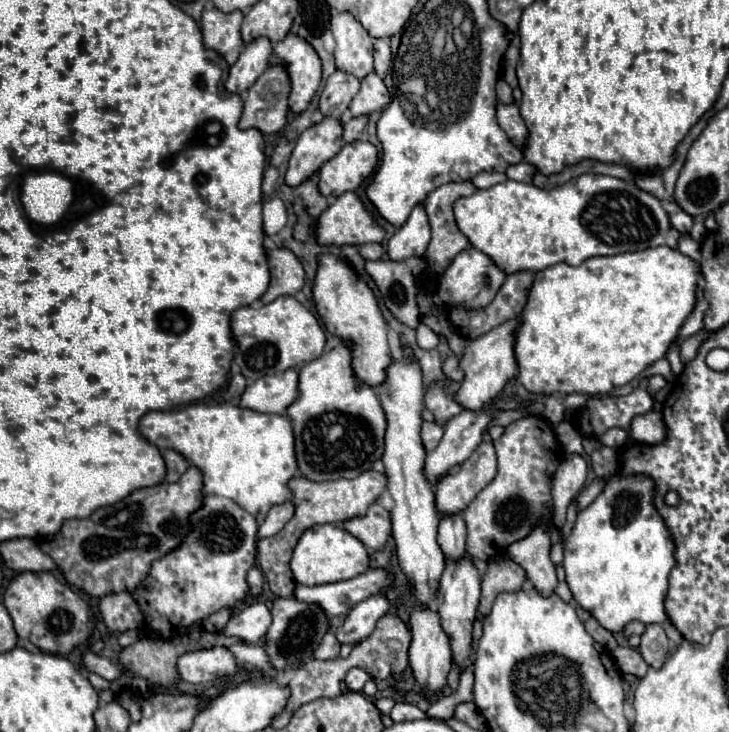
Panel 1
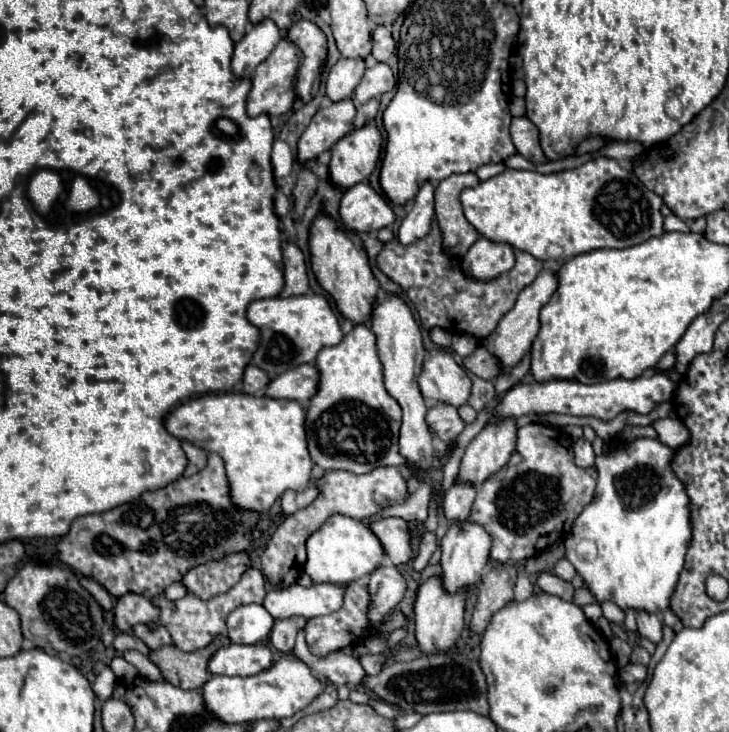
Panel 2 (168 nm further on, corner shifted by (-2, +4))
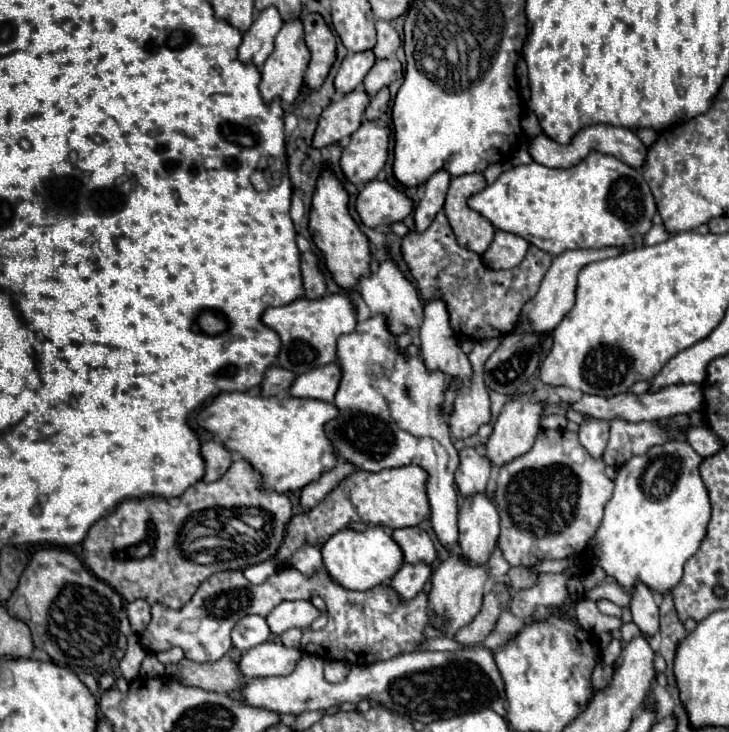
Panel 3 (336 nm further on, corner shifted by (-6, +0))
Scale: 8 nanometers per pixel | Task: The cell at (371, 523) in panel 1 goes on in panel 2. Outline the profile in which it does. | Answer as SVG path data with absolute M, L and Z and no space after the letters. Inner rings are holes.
M388 517L376 523L370 523L370 527L372 531L376 531L376 537L380 539L380 543L384 543L384 551L394 565L404 567L414 557L412 533L404 519Z

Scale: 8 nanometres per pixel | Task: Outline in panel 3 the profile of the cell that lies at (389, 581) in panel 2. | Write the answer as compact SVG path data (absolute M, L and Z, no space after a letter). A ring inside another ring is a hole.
M402 563L400 571L390 579L390 587L396 591L398 599L402 603L414 599L422 589L424 589L424 583L430 579L430 567L426 563L416 563L416 565L410 565L410 563Z

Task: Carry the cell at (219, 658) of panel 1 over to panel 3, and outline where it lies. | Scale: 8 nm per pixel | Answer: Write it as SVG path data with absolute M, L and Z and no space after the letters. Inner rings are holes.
M266 641L242 653L242 659L238 661L238 671L246 679L288 675L294 671L300 657L300 649L286 649L278 641Z

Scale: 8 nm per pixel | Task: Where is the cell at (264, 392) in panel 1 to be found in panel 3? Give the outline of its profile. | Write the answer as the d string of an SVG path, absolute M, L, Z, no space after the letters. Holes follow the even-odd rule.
M328 363L324 367L316 367L304 375L298 375L288 393L292 397L320 399L332 403L338 383L340 383L340 367L338 363Z

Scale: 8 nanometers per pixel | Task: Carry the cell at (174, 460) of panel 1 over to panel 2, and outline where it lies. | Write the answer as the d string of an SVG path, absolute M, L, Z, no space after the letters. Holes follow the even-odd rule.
M182 441L182 449L186 451L186 457L188 457L188 467L184 471L186 477L190 475L196 475L198 471L202 471L206 467L206 459L208 459L208 453L196 445L192 445L190 441Z

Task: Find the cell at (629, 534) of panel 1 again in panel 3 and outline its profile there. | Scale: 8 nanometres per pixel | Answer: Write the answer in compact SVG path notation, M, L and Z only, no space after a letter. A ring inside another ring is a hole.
M672 439L664 445L650 447L644 455L636 455L624 463L624 467L616 471L614 495L604 507L604 519L596 535L588 541L586 563L602 567L628 595L636 583L644 583L660 595L670 593L682 579L684 563L698 551L710 521L708 491L698 475L700 461L702 457L684 439Z

